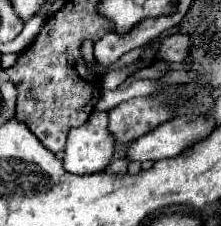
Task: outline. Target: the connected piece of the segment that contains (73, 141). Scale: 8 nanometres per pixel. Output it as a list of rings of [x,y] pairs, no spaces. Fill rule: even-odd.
[[[93,111],[85,125],[69,131],[63,163],[69,173],[101,173],[113,153],[115,139],[109,135],[109,113]]]

